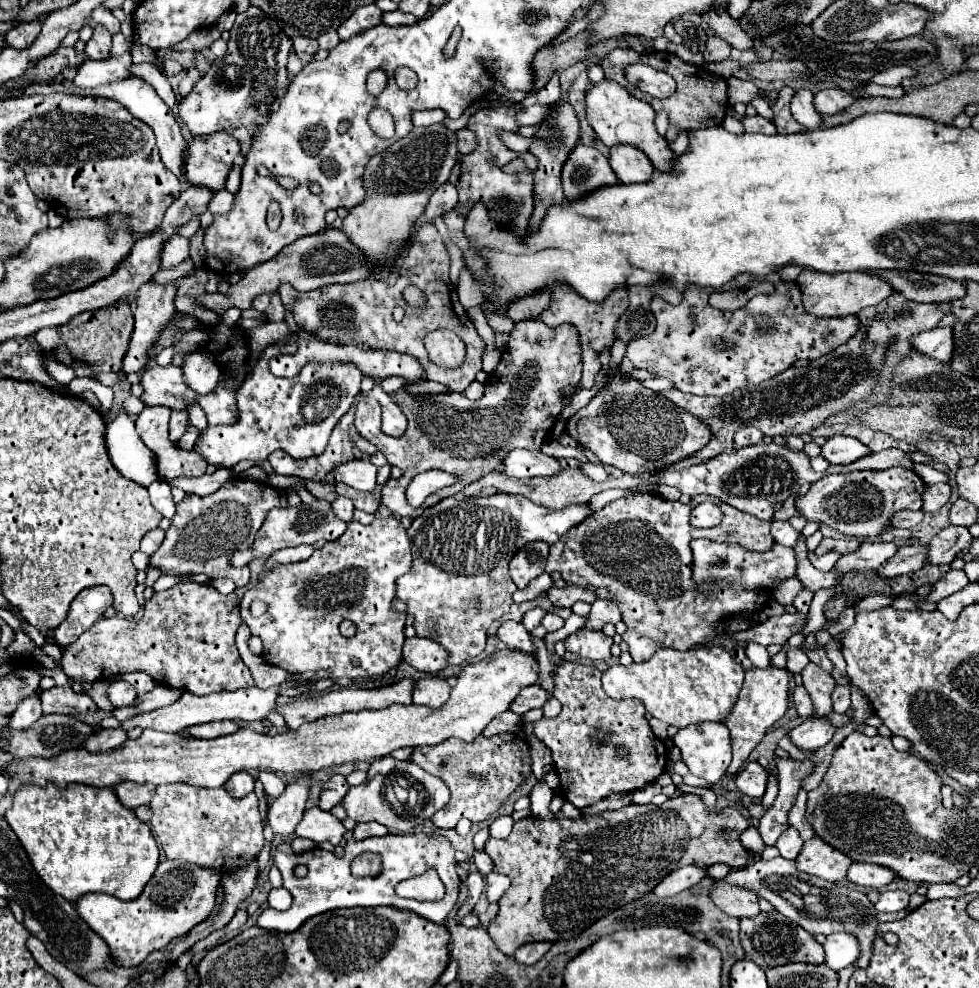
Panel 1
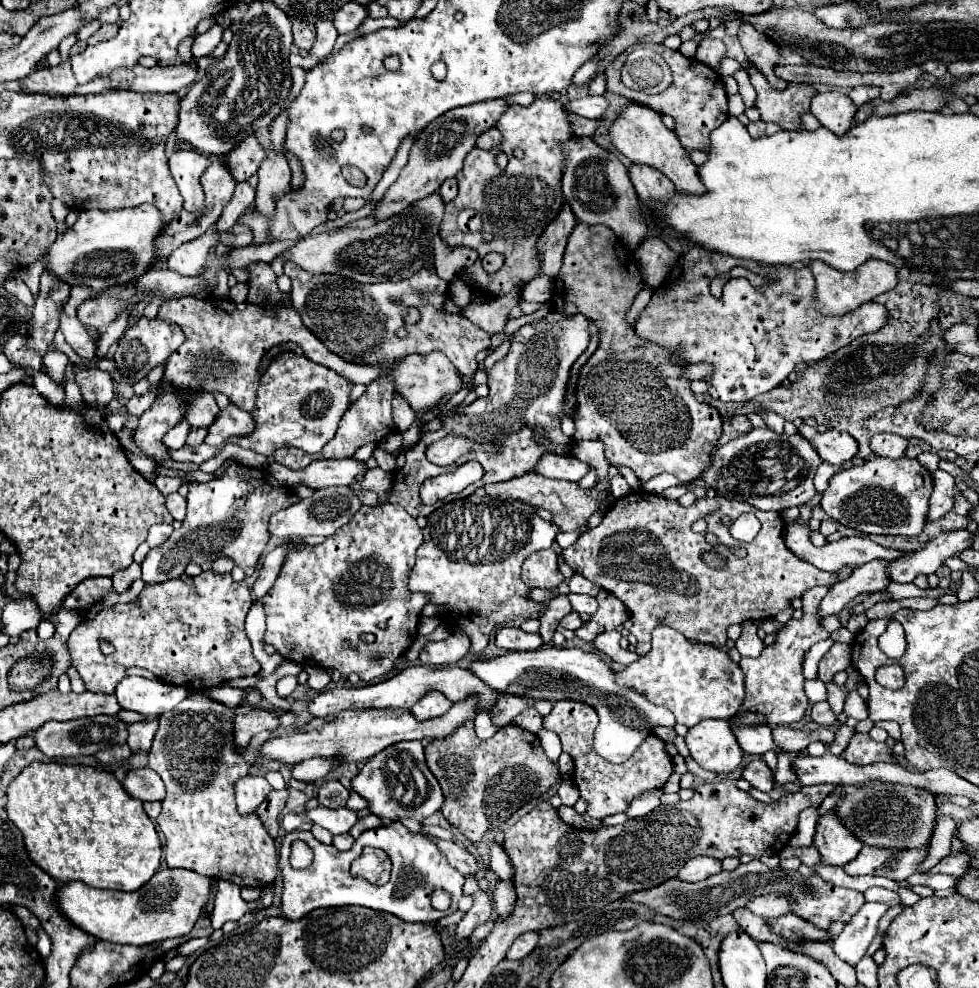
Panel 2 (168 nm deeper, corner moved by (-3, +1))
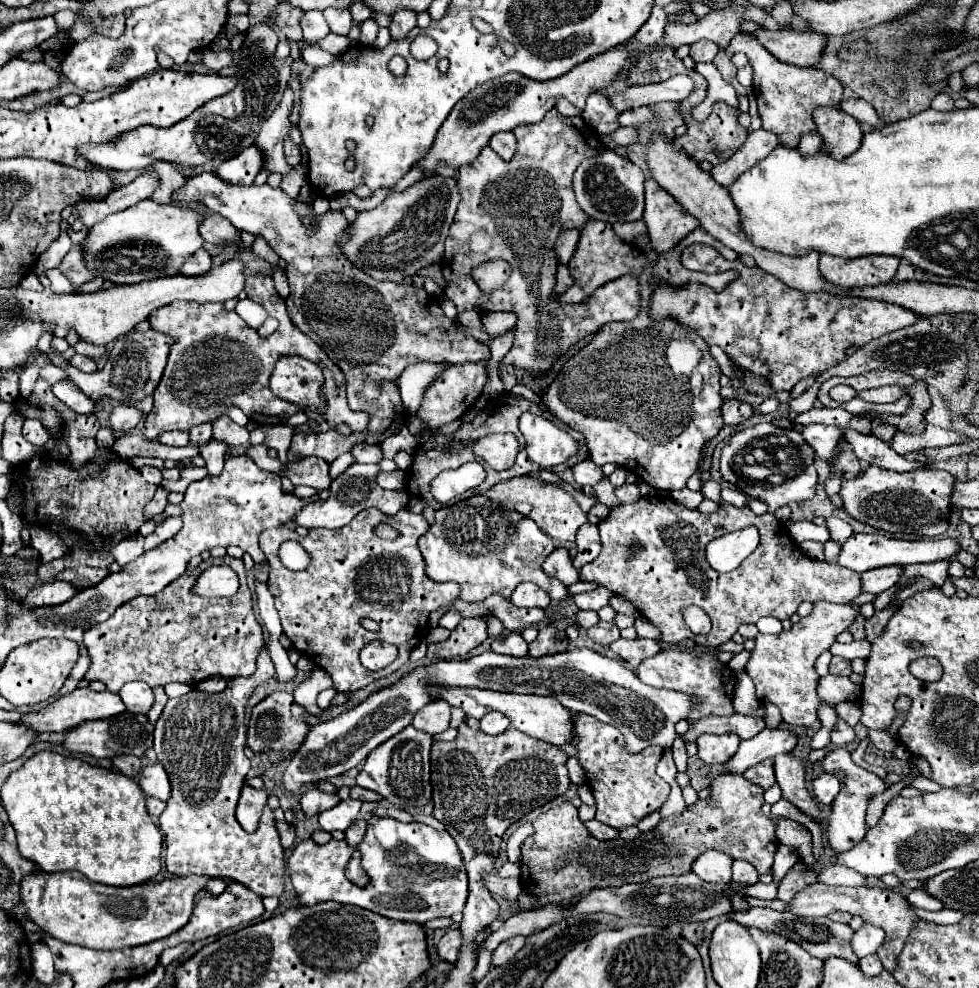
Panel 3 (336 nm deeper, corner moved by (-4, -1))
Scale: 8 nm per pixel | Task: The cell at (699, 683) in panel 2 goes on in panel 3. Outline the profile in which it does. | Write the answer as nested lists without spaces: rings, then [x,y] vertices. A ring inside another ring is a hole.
[[[664,648],[656,656],[646,658],[638,670],[636,676],[654,688],[668,688],[668,690],[678,690],[682,694],[690,694],[694,698],[694,706],[688,714],[688,722],[694,724],[702,718],[712,718],[712,716],[732,716],[734,714],[734,688],[736,688],[736,674],[722,664],[712,652],[706,652],[702,648]]]

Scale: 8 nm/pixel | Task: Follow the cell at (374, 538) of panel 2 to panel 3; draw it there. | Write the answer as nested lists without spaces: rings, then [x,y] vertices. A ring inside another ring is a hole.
[[[368,508],[368,510],[362,510],[348,526],[338,528],[338,530],[316,528],[316,530],[310,530],[306,536],[298,536],[294,530],[286,528],[286,526],[278,526],[278,528],[270,528],[270,530],[262,532],[260,548],[266,554],[268,566],[270,566],[268,590],[272,592],[272,596],[276,600],[276,610],[282,620],[282,630],[302,656],[310,658],[314,666],[324,668],[332,676],[334,688],[338,692],[360,690],[360,688],[368,686],[370,682],[374,682],[378,678],[386,678],[392,672],[396,672],[402,664],[408,662],[410,650],[420,644],[422,636],[426,636],[428,614],[436,608],[448,606],[452,600],[458,598],[458,592],[460,592],[458,584],[454,584],[454,582],[438,584],[438,582],[432,582],[424,574],[424,560],[418,550],[418,538],[422,534],[426,534],[428,528],[430,526],[422,518],[422,514],[414,514],[410,510],[400,510],[396,516],[386,516],[378,508]],[[380,524],[388,524],[390,528],[398,530],[398,538],[382,540],[376,534],[376,526],[380,526]],[[286,540],[300,542],[304,546],[304,550],[310,554],[310,566],[306,570],[292,572],[286,566],[282,566],[282,562],[278,558],[278,548]],[[364,618],[376,620],[380,624],[380,632],[378,634],[368,632],[362,626]],[[346,636],[350,638],[350,644],[342,642]],[[374,640],[382,640],[382,642],[390,642],[390,644],[398,646],[398,660],[392,662],[388,666],[388,670],[370,672],[370,670],[364,670],[364,666],[360,664],[360,658],[358,658],[360,650],[368,642],[374,642]]]

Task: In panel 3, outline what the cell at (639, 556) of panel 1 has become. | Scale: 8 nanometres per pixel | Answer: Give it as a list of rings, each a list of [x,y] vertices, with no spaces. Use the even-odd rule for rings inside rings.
[[[642,496],[638,502],[632,504],[620,504],[610,510],[610,514],[600,522],[600,538],[602,538],[602,550],[600,554],[584,564],[580,568],[580,580],[586,582],[596,582],[610,592],[630,600],[634,608],[652,624],[660,630],[660,636],[656,638],[658,642],[672,642],[678,644],[682,640],[694,640],[696,646],[706,648],[706,650],[716,650],[720,644],[728,642],[734,632],[738,630],[740,624],[756,624],[762,616],[772,616],[778,620],[790,618],[798,604],[808,600],[828,600],[828,602],[838,602],[838,604],[848,604],[854,600],[862,590],[860,590],[860,576],[848,568],[842,568],[838,564],[828,564],[820,560],[810,560],[794,540],[790,538],[786,526],[776,520],[774,514],[762,514],[756,516],[748,506],[736,508],[732,504],[720,504],[720,510],[714,514],[702,514],[700,510],[688,510],[680,504],[676,504],[670,498],[660,498],[660,496]],[[716,526],[722,526],[722,530],[716,530]],[[744,526],[756,526],[760,530],[760,544],[756,552],[752,552],[736,570],[728,574],[720,574],[712,570],[704,558],[704,548],[710,540],[716,536],[722,536],[726,532],[740,530]],[[796,546],[796,550],[794,550]],[[684,606],[700,606],[712,620],[712,630],[708,634],[692,634],[690,628],[684,624],[682,618],[682,608]]]

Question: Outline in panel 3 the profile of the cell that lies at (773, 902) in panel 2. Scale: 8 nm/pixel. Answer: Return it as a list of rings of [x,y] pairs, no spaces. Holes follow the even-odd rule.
[[[814,884],[814,886],[806,886],[806,890],[800,890],[796,894],[794,900],[788,902],[788,912],[798,914],[798,916],[826,916],[834,910],[846,910],[850,914],[860,914],[866,922],[880,926],[886,932],[884,944],[878,948],[878,958],[882,960],[884,968],[888,972],[894,970],[896,960],[904,948],[904,942],[914,926],[914,922],[918,920],[916,914],[912,914],[908,910],[908,902],[902,894],[892,892],[892,890],[884,890],[884,888],[846,888],[846,886],[824,886],[824,884]]]

